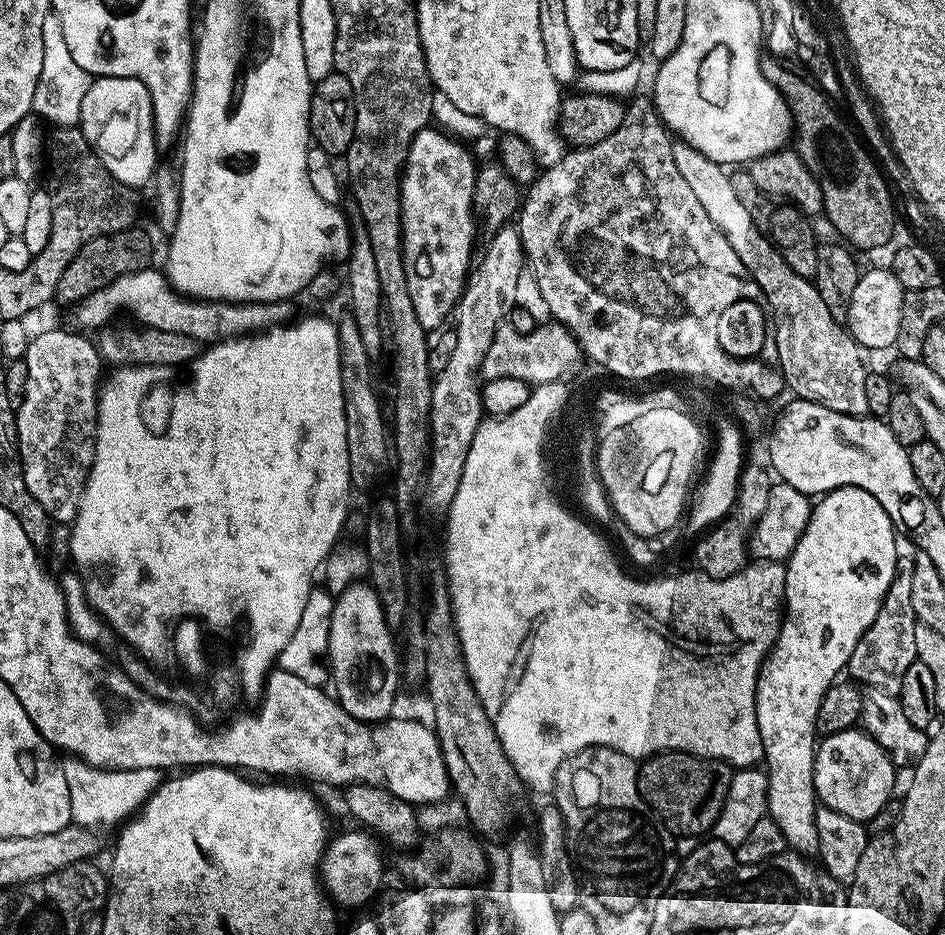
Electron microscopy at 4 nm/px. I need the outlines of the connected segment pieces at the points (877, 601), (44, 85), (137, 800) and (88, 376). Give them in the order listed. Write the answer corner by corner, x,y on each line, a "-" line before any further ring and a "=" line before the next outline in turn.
836,488
832,492
825,492
813,503
810,522
806,522
806,530
802,538
798,538
798,546
794,546
792,555
786,561
786,578
784,579
784,606
786,611
783,613
780,622
780,633
774,642
774,646
768,651
768,656
760,668
760,673
756,679
756,717
758,718
758,734
762,738
764,747
763,763
768,764
766,775
768,777
768,810
767,815
772,817
774,822
782,829
782,834
786,838
789,849
801,854
812,854
818,849
818,826
816,825
816,809
818,801
816,798
816,787
814,786
814,762
816,761
816,749
818,747
818,729
816,719
818,718
818,706
822,706
822,698
826,690
832,684
837,683
840,671
847,669
852,662
854,646
866,634
866,630
874,622
882,602
892,585
892,579
896,577
896,558
898,549
896,549
896,539
898,533
896,527
890,522
890,514
882,510
882,502
874,498
861,488
=
49,14
44,23
42,74
38,78
38,86
34,90
32,112
49,125
62,128
77,127
82,114
82,98
86,98
89,83
88,72
82,70
82,66
78,66
78,62
74,62
74,54
70,54
70,46
66,46
66,38
62,34
62,22
56,15
=
75,758
65,759
63,766
66,790
70,790
72,824
89,830
100,830
103,824
119,825
127,821
146,800
152,797
162,783
162,772
159,768
115,772
112,768
95,768
84,760
=
58,328
44,330
29,339
27,353
24,360
29,364
28,377
26,378
26,394
22,398
22,406
16,409
16,443
20,445
20,461
24,467
24,477
26,478
26,486
30,490
30,494
34,494
34,498
38,498
42,510
46,510
49,520
57,525
71,525
78,514
78,506
82,502
82,494
84,487
88,481
88,475
92,469
94,462
94,450
96,449
96,401
98,399
98,380
96,384
96,375
100,372
100,364
102,365
102,357
99,353
99,347
92,343
84,336
83,333
68,332

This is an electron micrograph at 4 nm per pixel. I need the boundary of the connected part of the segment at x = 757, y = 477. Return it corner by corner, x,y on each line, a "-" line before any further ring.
745,463
740,472
740,480
737,482
736,500
732,508
719,523
713,524
707,529
705,540
696,544
695,567
706,576
712,576
715,580
721,580
727,576
735,576
737,572
744,571
750,560
748,550
748,538
752,535
758,518
766,514
766,501
770,499
770,490
774,483
774,476
763,463

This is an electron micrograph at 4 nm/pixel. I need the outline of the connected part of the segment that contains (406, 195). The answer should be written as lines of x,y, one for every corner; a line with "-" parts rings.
426,127
414,138
414,142
410,146
408,157
406,158
406,162
404,163
404,173
400,175
400,221
402,222
402,238
404,239
404,265
406,266
406,286
410,286
410,298
412,299
412,301
414,301
414,314
418,314
418,322
422,324
425,330
433,330
432,328
436,328
435,330
440,330
445,327
444,319
446,319
447,316
449,319
449,317
451,317
453,313
455,313
460,302
460,295
464,292
464,286
468,282
470,269
473,267
474,264
474,256
472,260
472,243
475,242
476,236
478,237
478,229
476,226
476,221
472,219
472,199
474,198
474,186
476,185
476,173
478,171
478,164
477,161
472,161
471,154
468,153
467,150
463,147
467,148
463,143
461,143
459,139
453,138
451,135
449,135
449,133
441,130
439,127

